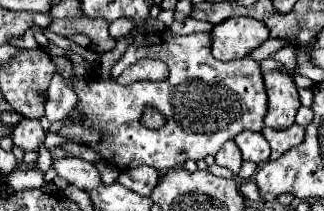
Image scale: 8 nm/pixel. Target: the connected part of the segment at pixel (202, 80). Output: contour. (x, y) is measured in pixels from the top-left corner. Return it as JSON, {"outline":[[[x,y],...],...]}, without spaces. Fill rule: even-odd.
{"outline":[[[141,32],[135,36],[135,42],[125,50],[125,54],[113,64],[111,78],[105,80],[97,68],[87,74],[89,78],[73,78],[73,64],[67,58],[51,56],[51,62],[55,64],[55,70],[63,76],[65,84],[71,86],[77,94],[77,118],[65,122],[59,136],[89,146],[107,162],[111,162],[117,170],[129,170],[137,166],[151,166],[155,170],[171,170],[177,164],[183,164],[185,160],[205,160],[209,154],[217,154],[217,150],[231,138],[235,138],[243,130],[261,132],[263,130],[263,118],[267,114],[267,94],[263,86],[263,74],[259,70],[259,62],[251,58],[221,62],[211,56],[211,40],[209,34],[189,34],[189,36],[177,36],[169,32]],[[139,58],[155,58],[169,66],[169,78],[163,82],[133,82],[129,86],[121,86],[117,78],[125,68],[135,64]],[[145,106],[153,106],[161,110],[167,116],[167,124],[161,130],[151,130],[141,126],[139,118],[143,114]]]}

